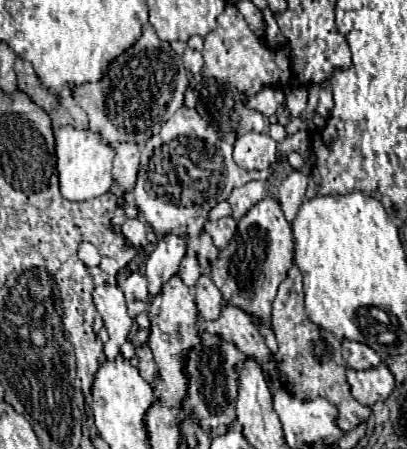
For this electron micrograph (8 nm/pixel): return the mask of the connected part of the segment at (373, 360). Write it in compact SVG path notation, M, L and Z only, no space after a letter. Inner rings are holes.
M343 341L343 359L347 361L349 369L357 369L357 371L371 369L381 363L379 355L371 347L357 341Z

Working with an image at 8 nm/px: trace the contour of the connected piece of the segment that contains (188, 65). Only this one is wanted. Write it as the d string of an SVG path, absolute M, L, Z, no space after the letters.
M185 49L183 53L183 65L187 71L191 71L193 75L201 71L203 67L203 55L199 51L193 51L193 49Z

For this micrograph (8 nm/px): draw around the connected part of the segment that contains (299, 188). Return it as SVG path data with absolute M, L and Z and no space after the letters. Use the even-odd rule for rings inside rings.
M293 171L279 187L277 201L281 203L281 209L289 223L295 219L295 215L299 211L297 207L305 199L305 189L307 189L307 177L301 171Z

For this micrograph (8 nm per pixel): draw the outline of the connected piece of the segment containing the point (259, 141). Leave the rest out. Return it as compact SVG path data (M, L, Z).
M245 133L235 141L235 163L247 171L269 169L277 159L277 143L267 133Z

